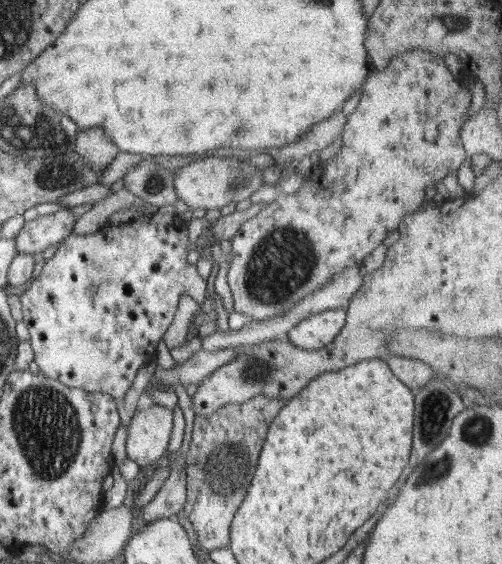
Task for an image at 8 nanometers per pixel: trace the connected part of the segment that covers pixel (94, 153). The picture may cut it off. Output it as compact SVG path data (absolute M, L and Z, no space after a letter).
M95 126L87 130L77 130L75 151L95 170L105 171L107 165L115 160L120 150L105 134L103 128Z

